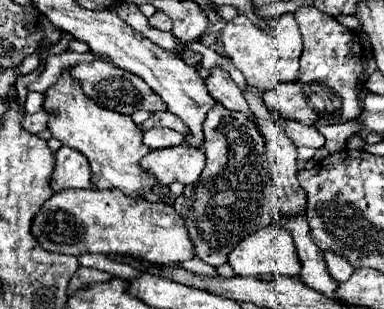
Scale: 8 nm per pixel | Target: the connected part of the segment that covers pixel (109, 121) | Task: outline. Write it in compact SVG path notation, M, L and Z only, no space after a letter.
M64 68L58 82L44 92L42 108L50 112L48 130L52 132L52 136L58 138L64 146L74 148L88 158L92 184L96 188L116 188L128 196L140 196L154 186L156 180L152 178L152 174L144 172L144 168L140 166L140 160L150 152L150 148L142 144L142 130L132 122L130 116L114 114L92 102L92 98L82 92L82 86L72 78L70 68Z

